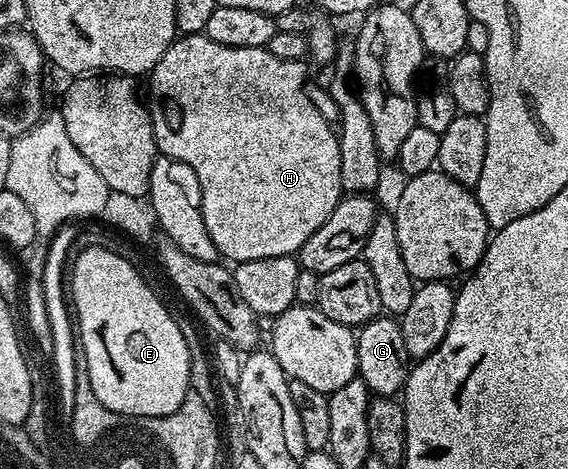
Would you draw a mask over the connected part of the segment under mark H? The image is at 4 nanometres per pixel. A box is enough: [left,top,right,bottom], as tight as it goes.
[149,32,344,263]

